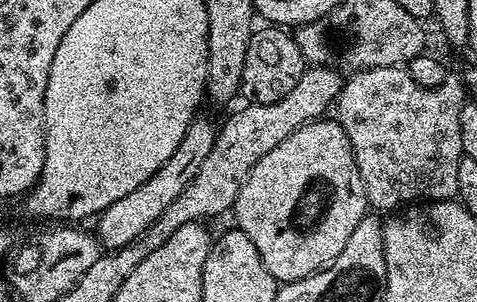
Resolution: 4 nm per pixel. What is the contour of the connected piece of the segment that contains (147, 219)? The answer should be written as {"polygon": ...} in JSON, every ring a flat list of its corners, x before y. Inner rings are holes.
{"polygon":[[204,114,198,115,191,122,191,126,187,126,187,134,183,142,179,142,179,150,175,150,175,154,171,154,171,158,167,158,167,162,163,162,163,166,159,166,159,170,151,174,151,178,147,178,143,186,139,186,139,190,131,190,131,194,119,198,119,202,111,202,107,210,100,212,95,220,95,235,106,249,114,250,133,244,159,218,159,214,163,214,163,210,167,210,167,206,171,206,171,202,175,202,175,198,183,194,191,178,199,174,203,158,211,154,211,146,215,146,217,129,218,125,212,124]]}

